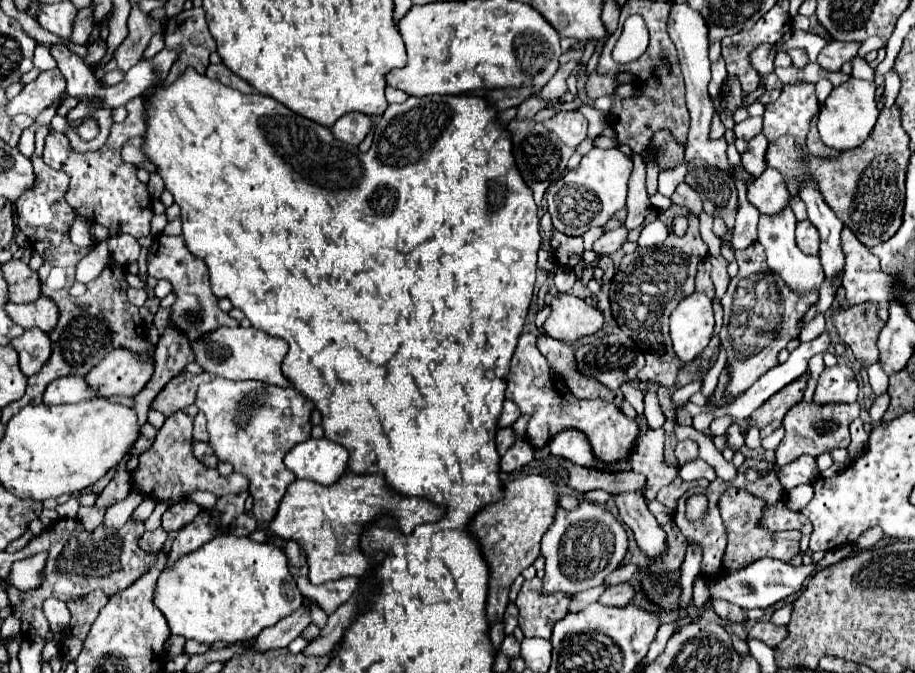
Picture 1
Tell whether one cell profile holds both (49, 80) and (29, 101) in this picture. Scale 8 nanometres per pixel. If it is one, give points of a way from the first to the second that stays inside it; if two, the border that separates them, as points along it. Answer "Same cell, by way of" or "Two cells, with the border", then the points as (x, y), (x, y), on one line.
Same cell, by way of (38, 93)

